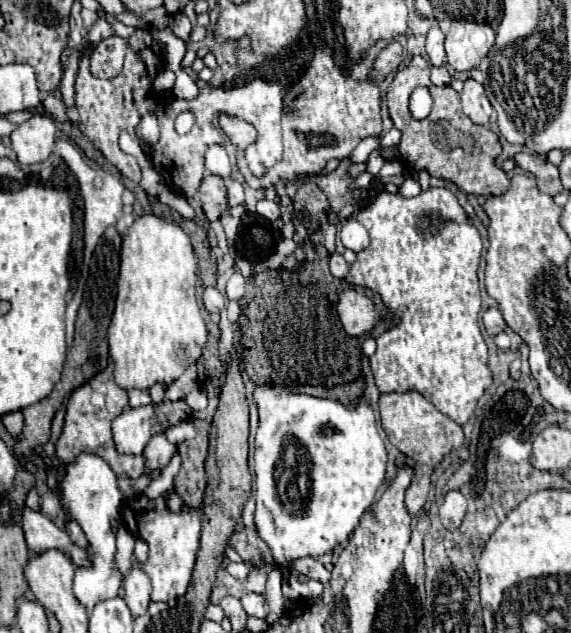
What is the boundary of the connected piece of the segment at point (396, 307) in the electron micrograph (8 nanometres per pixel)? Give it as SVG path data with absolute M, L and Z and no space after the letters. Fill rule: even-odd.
M430 187L412 199L382 191L370 201L370 205L356 213L356 219L368 229L370 245L356 253L356 261L350 265L346 281L376 291L396 321L394 327L376 339L378 349L370 357L378 389L382 393L418 391L438 411L454 419L458 425L464 425L470 419L476 401L492 383L492 373L486 365L488 349L478 323L480 289L476 271L482 251L478 229L468 221L458 199L444 187ZM432 217L446 217L448 221L440 221L438 225Z

